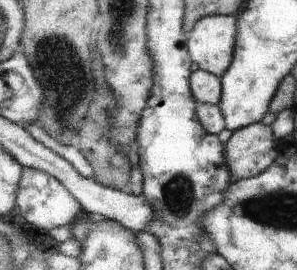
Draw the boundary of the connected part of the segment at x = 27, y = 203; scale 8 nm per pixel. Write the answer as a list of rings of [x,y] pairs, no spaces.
[[[24,167],[22,172],[17,206],[21,216],[31,226],[33,225],[40,230],[47,231],[48,234],[57,230],[57,227],[74,224],[75,221],[79,220],[79,213],[84,211],[81,203],[77,201],[76,197],[68,191],[68,188],[63,183],[48,175],[45,171],[27,167]]]

